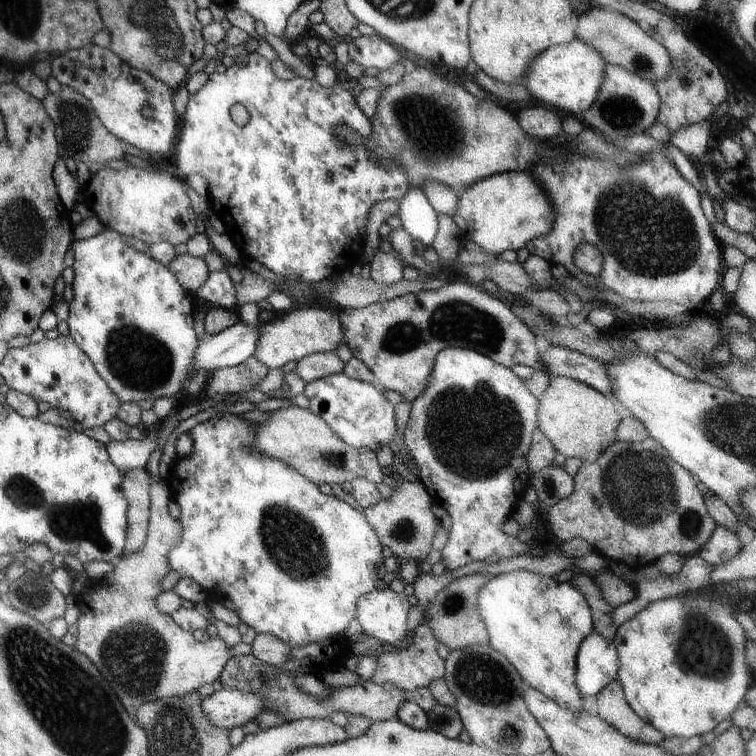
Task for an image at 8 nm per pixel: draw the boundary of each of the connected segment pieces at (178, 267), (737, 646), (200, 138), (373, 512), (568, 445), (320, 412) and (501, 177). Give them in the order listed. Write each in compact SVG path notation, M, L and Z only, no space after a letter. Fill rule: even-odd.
M187 252L170 260L167 268L171 271L171 274L176 275L183 290L192 295L203 286L209 273L209 269L202 258L191 256Z
M698 593L685 598L667 597L649 602L615 629L617 680L631 710L666 737L684 739L720 729L731 712L743 705L752 671L745 664L745 632L721 598L703 598Z
M249 53L245 58L243 64L234 64L229 68L225 69L223 73L209 73L207 80L205 83L195 92L188 96L188 101L185 106L185 110L183 110L183 114L179 117L178 120L178 134L176 135L176 140L174 142L174 155L175 155L175 166L177 167L177 174L179 177L185 178L189 176L189 174L199 174L203 176L205 180L207 180L207 198L209 200L209 208L212 212L216 213L219 216L219 220L223 220L224 224L224 232L227 232L228 237L231 239L231 242L235 244L235 246L243 246L243 252L247 254L247 256L253 256L252 260L255 260L261 264L261 266L265 266L267 270L271 270L275 276L281 276L281 278L285 278L287 280L298 280L299 282L307 282L307 284L319 283L323 279L330 278L331 276L341 273L344 270L350 270L353 265L359 264L357 259L359 258L361 249L361 234L363 234L363 226L365 226L365 218L367 218L367 212L369 212L369 208L375 204L375 202L383 202L384 200L389 199L400 199L405 192L407 192L407 188L409 188L407 178L405 176L405 172L401 170L401 166L397 165L397 162L393 162L393 158L391 160L375 160L375 158L371 158L369 156L369 148L367 146L363 146L361 143L359 144L343 144L343 140L339 140L333 132L337 130L337 128L341 128L341 126L347 126L349 130L353 130L353 132L359 132L359 134L365 138L369 132L371 132L371 124L369 124L369 118L359 110L359 106L357 106L357 102L355 102L355 98L349 93L349 91L343 89L339 84L335 84L331 87L323 87L317 84L314 79L305 79L303 77L295 77L291 78L291 80L281 80L273 75L271 68L269 68L269 62L264 59L262 56L259 56L257 53ZM238 102L242 104L249 115L247 123L244 126L239 127L231 118L229 117L229 108L233 105L233 103Z
M404 480L399 486L392 489L389 498L381 499L377 504L364 508L362 513L381 546L387 546L392 555L401 562L411 560L418 564L432 549L431 540L438 527L429 509L431 501L432 498L427 494L421 481Z
M565 377L550 378L547 388L538 398L537 428L555 452L565 459L593 462L606 446L616 440L615 428L621 416L613 408L612 401L612 398L582 382Z
M341 373L322 376L305 383L303 396L309 402L309 412L325 421L333 434L353 448L375 450L396 440L395 412L391 402L385 400L378 385L361 382Z
M505 171L491 174L463 190L459 190L459 200L455 206L455 214L451 214L453 222L457 225L457 238L459 244L471 241L477 244L484 252L499 256L503 250L514 250L524 247L531 239L536 240L546 235L553 226L553 208L546 197L546 192L537 184L537 180L527 171Z

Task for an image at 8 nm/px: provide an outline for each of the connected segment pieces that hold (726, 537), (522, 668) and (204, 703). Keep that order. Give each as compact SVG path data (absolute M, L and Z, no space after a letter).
M716 526L707 542L698 550L698 555L703 562L714 566L727 562L741 550L741 543L735 532L725 530L723 526Z
M526 570L493 575L477 590L477 612L489 636L487 645L502 654L531 688L569 712L583 712L585 696L575 686L575 655L581 640L594 632L594 617L577 588L570 582L557 582L555 577Z
M223 687L201 700L201 712L205 714L207 722L228 731L254 719L262 709L263 700L256 694Z

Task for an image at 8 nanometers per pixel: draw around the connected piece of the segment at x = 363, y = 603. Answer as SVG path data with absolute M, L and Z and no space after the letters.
M389 586L361 594L355 604L355 618L362 633L381 642L393 644L408 632L405 620L410 604L403 591L393 592Z

